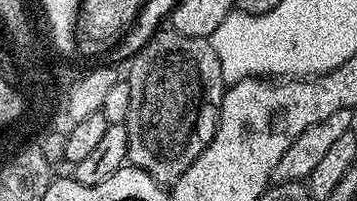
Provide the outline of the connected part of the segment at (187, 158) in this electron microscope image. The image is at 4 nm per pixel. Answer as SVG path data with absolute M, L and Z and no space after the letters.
M162 28L151 36L138 54L129 59L128 66L130 103L124 125L128 132L126 157L129 165L148 172L158 182L173 184L180 176L184 176L184 172L188 172L188 168L200 156L200 152L204 152L204 148L208 148L208 144L214 139L224 93L220 60L207 39L189 38L178 34L173 28Z

